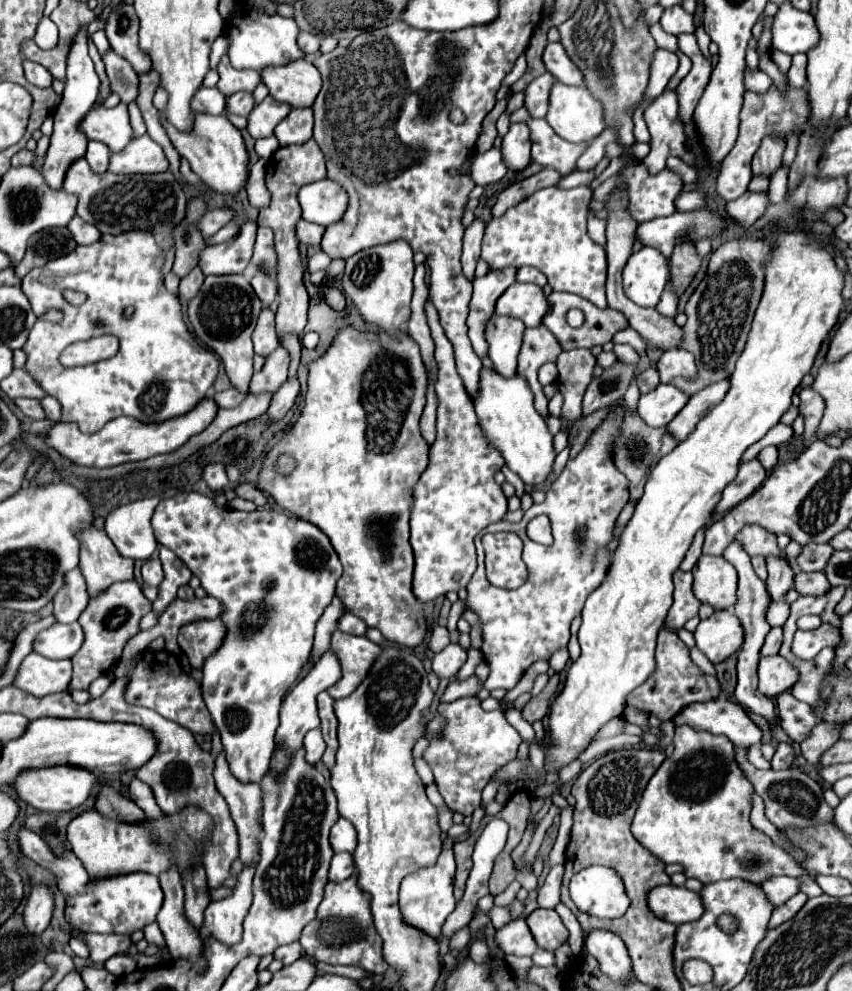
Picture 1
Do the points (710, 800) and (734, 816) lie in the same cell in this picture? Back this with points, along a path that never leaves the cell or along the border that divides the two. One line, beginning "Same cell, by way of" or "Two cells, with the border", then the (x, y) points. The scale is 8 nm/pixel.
Same cell, by way of (723, 809)

